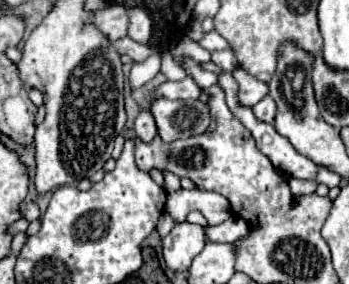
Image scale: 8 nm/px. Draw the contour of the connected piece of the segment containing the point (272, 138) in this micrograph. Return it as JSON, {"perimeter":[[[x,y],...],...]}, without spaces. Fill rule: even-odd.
{"perimeter":[[[222,73],[220,79],[218,79],[218,83],[226,91],[226,103],[232,109],[232,113],[252,133],[252,137],[256,139],[258,149],[272,161],[272,165],[278,171],[282,171],[288,177],[298,177],[298,179],[314,179],[316,177],[316,165],[308,157],[300,155],[292,147],[292,143],[274,129],[274,125],[256,119],[256,115],[252,113],[252,109],[234,103],[238,85],[236,85],[236,81],[234,81],[234,77],[230,73]]]}

